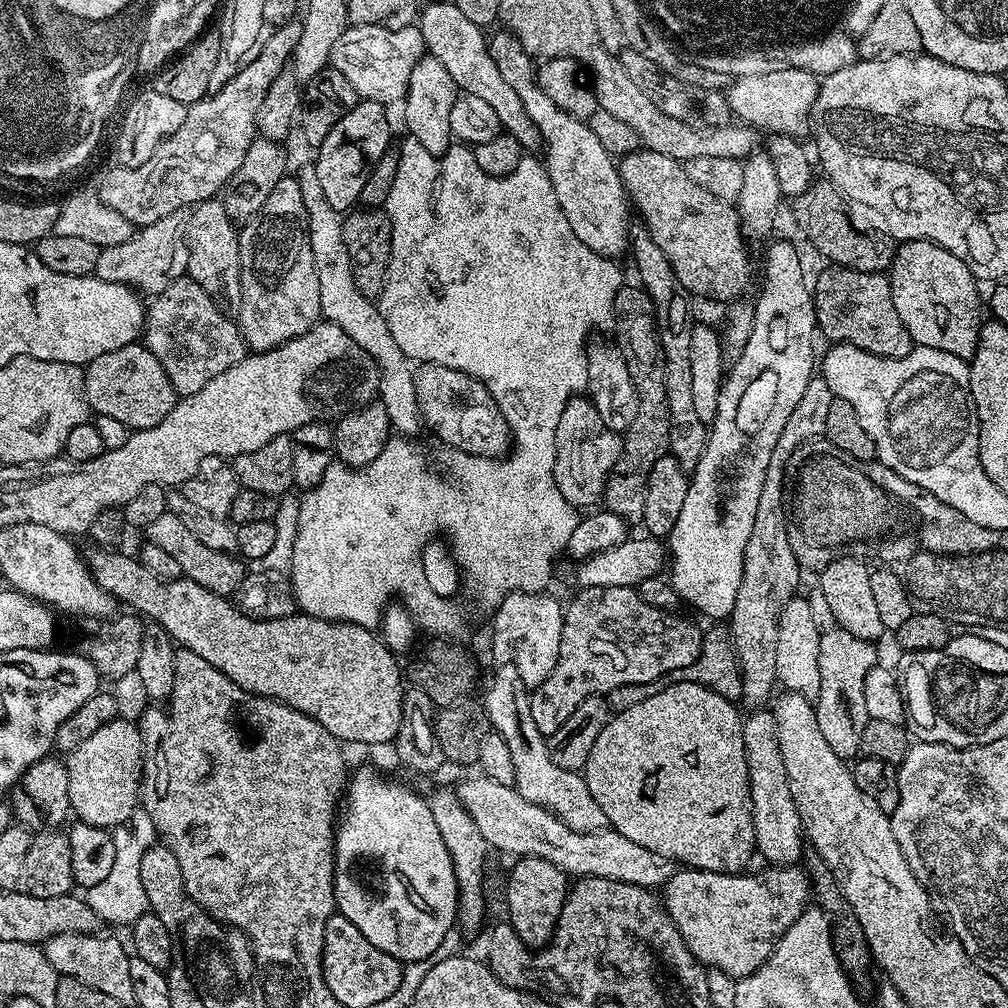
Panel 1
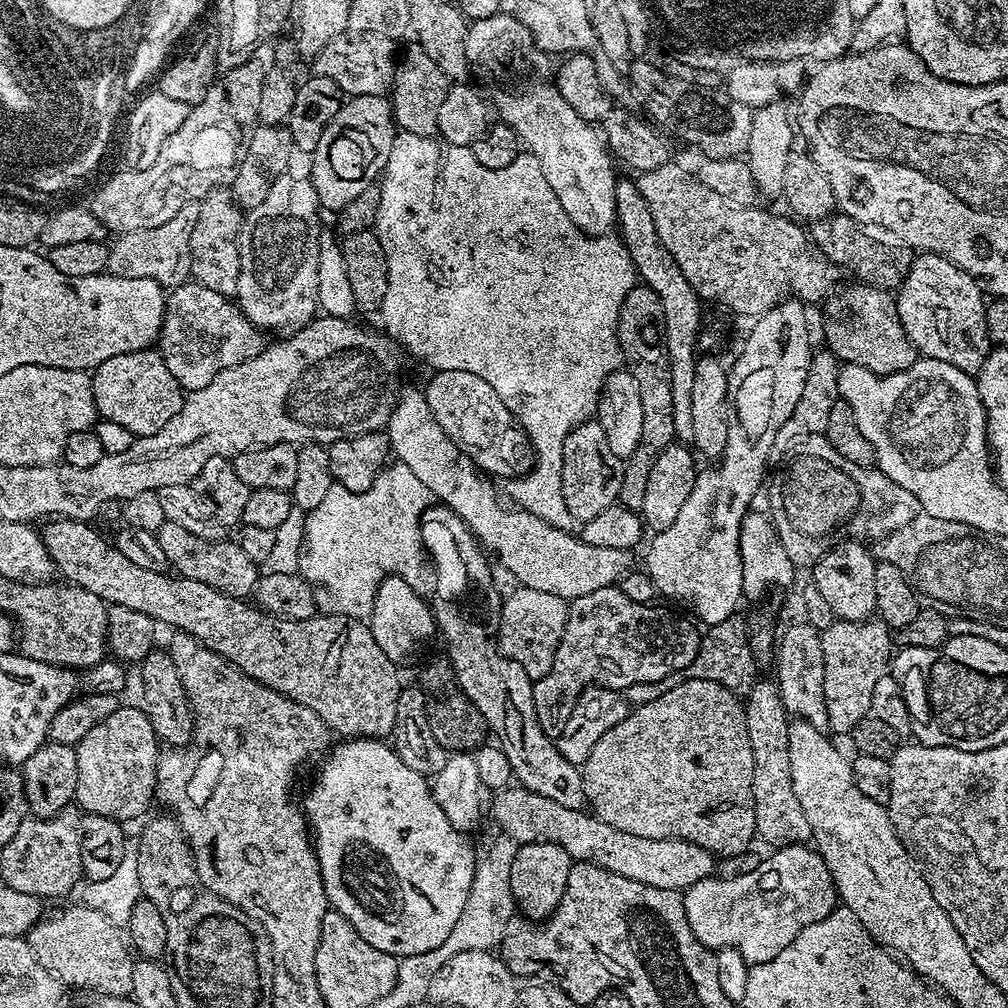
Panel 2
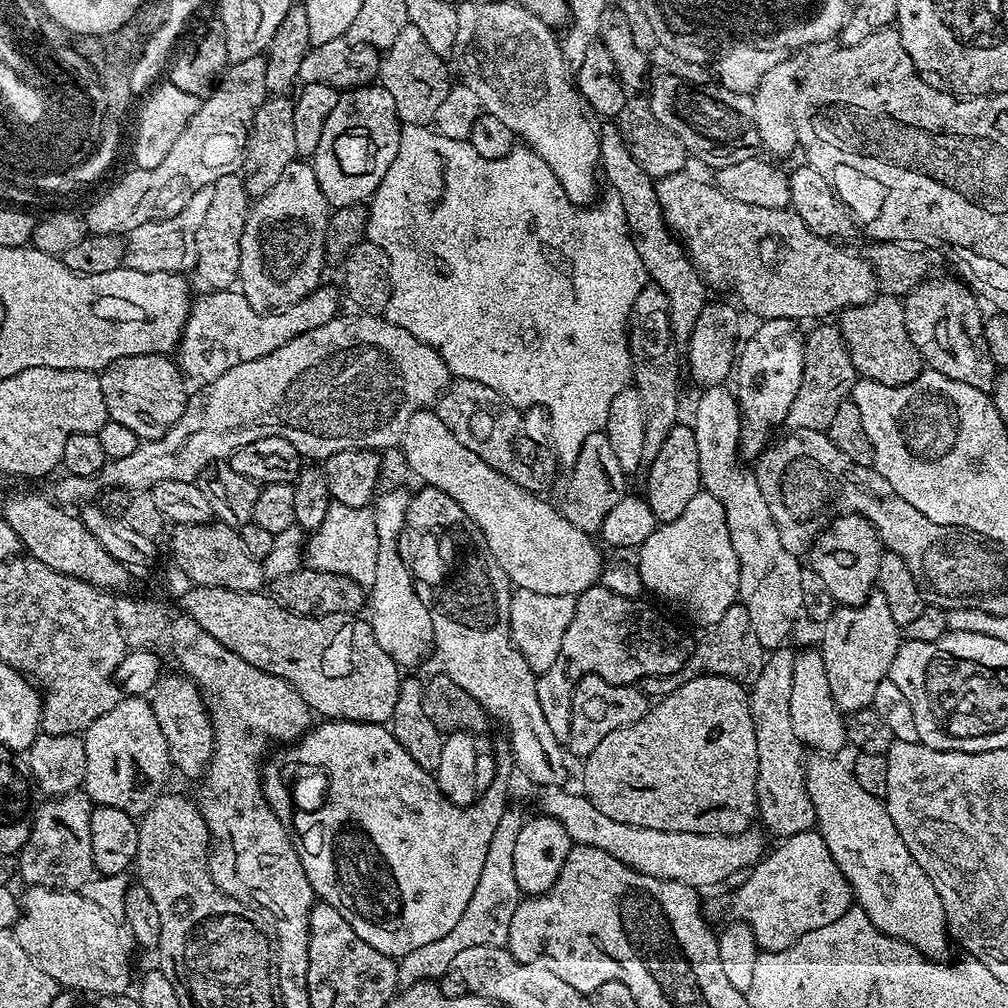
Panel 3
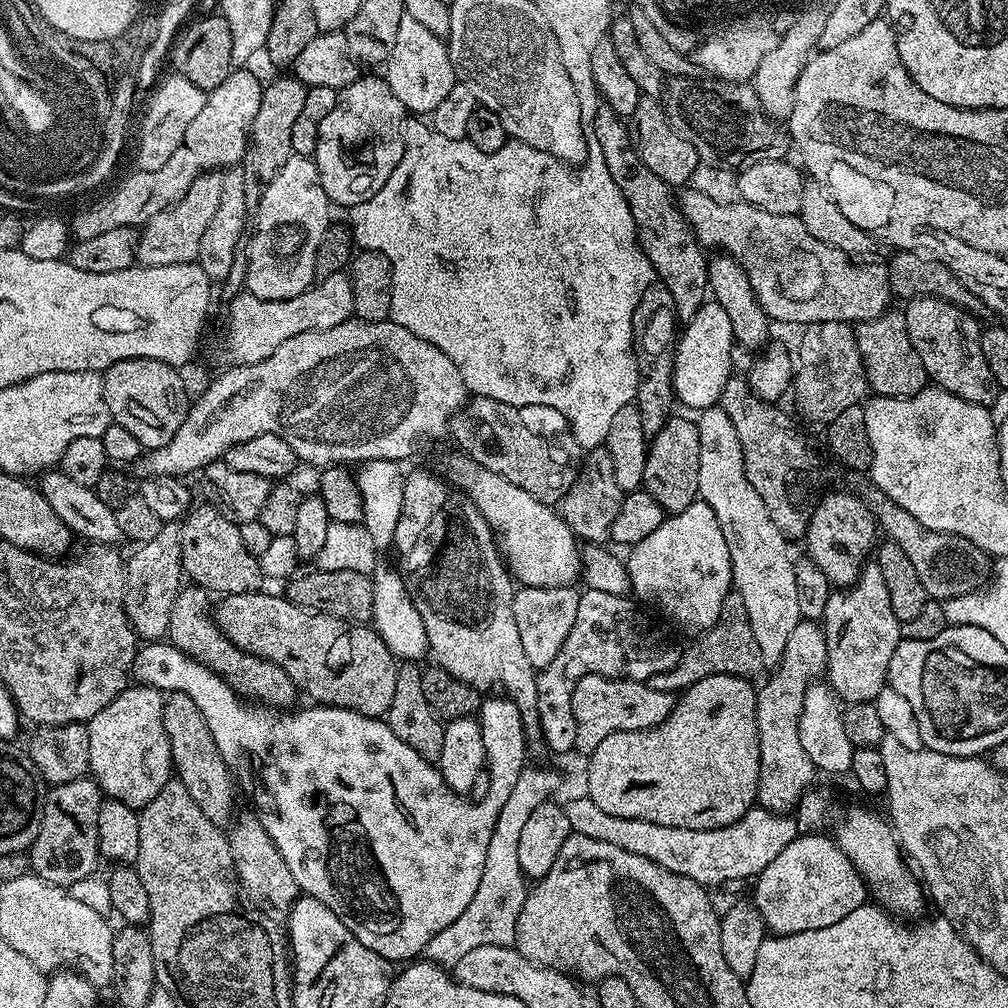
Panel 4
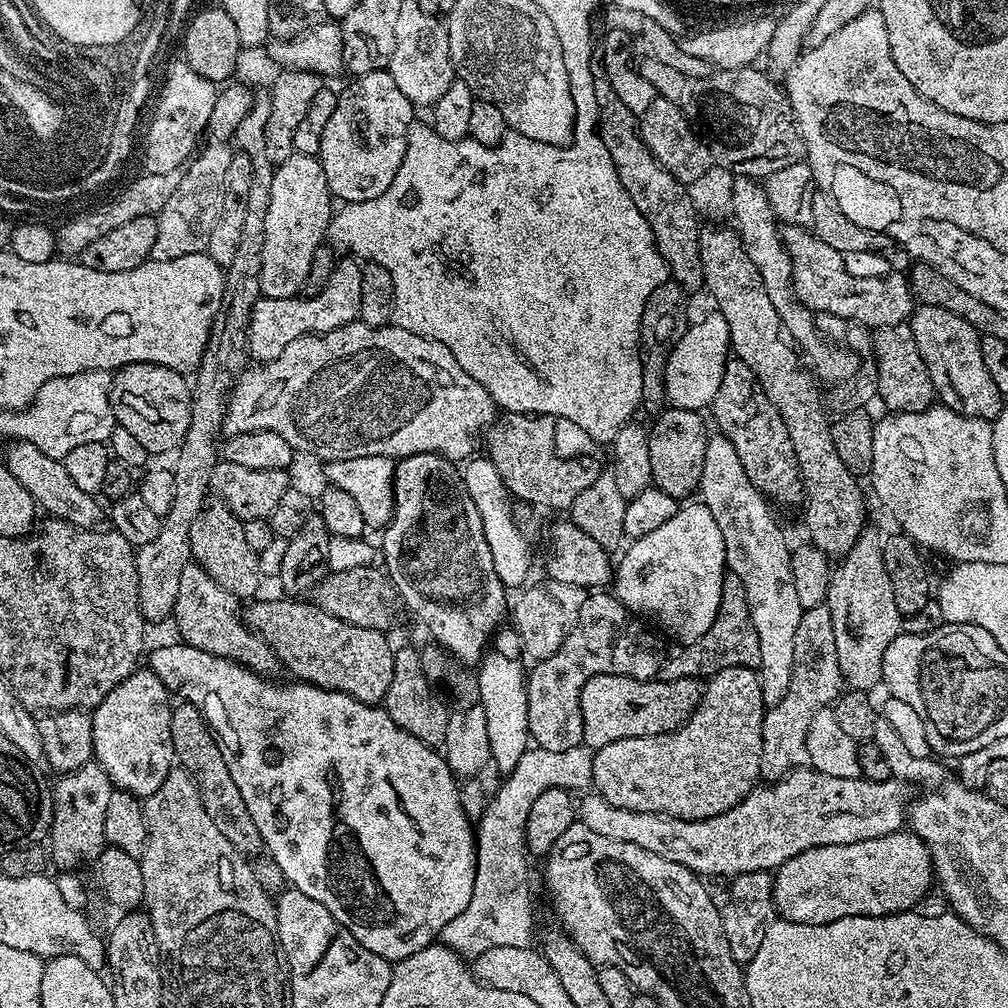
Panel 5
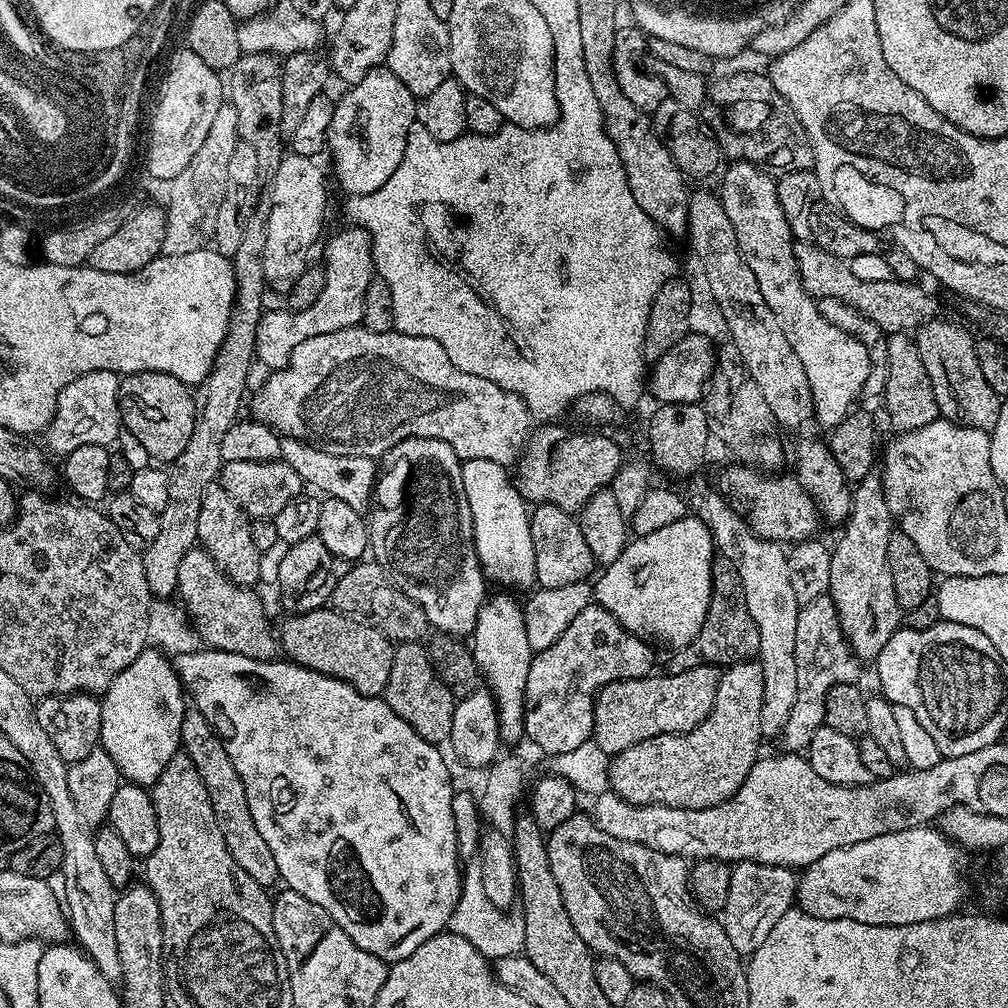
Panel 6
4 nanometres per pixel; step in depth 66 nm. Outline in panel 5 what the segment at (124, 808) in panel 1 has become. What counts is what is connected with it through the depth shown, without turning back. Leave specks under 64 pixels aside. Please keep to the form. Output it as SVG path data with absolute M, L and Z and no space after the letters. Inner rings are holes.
M147 666L137 667L126 679L92 712L92 725L94 726L94 742L92 743L92 755L95 763L106 770L106 774L112 780L113 785L119 791L130 792L137 798L146 798L166 782L166 774L174 767L174 746L170 738L170 718L174 707L173 697L168 687Z

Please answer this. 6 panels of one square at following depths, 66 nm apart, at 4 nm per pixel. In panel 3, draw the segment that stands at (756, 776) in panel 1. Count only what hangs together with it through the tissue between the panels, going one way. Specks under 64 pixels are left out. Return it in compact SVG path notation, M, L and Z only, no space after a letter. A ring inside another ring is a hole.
M781 646L767 653L758 682L750 686L750 718L754 718L754 738L758 742L758 782L756 811L759 823L764 823L776 838L809 831L815 825L814 806L808 797L804 781L806 754L790 722L790 690L794 686L796 652Z

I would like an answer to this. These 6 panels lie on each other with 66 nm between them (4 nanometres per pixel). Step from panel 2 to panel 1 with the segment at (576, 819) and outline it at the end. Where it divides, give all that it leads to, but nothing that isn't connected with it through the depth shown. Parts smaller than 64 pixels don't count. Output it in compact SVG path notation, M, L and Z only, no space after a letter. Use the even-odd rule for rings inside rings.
M483 774L477 777L477 780L468 780L458 788L458 795L470 818L474 818L474 826L478 826L482 838L486 838L489 849L509 852L512 858L546 858L572 878L601 876L649 890L659 889L659 884L660 887L667 885L673 876L673 861L662 858L662 854L654 854L654 850L646 850L646 846L638 846L638 842L630 842L630 838L622 838L622 834L611 830L574 830L550 810L526 802L515 786L502 786L502 782L494 782Z

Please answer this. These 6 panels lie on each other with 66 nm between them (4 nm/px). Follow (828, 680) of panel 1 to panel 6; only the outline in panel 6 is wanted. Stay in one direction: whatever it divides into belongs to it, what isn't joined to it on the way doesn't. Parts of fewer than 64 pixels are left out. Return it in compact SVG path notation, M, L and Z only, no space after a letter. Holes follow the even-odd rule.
M873 474L862 478L856 485L852 494L852 512L849 514L846 523L843 525L844 533L840 536L840 541L834 544L832 548L832 557L830 558L830 586L828 587L828 595L832 597L836 609L838 610L838 618L840 625L844 631L844 637L848 640L848 645L851 646L852 652L857 660L861 662L875 661L878 654L882 654L882 646L886 646L886 642L890 642L890 638L902 627L902 609L898 598L894 594L894 578L890 578L890 566L886 558L886 545L890 543L890 534L894 531L894 521L890 514L890 506L884 497L884 482L879 475Z

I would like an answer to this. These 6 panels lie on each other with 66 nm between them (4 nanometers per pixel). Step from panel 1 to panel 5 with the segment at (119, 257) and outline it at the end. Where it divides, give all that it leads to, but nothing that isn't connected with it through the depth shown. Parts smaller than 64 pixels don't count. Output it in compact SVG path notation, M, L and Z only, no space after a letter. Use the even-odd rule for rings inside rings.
M212 142L216 144L205 143L203 148L188 160L182 174L176 181L176 189L174 194L170 194L170 198L166 198L166 206L162 206L162 210L156 216L156 225L158 226L158 238L154 238L154 250L151 259L153 260L173 260L174 258L183 258L186 254L198 254L199 252L207 252L208 243L210 242L210 234L214 231L214 226L218 222L218 218L222 214L222 206L224 205L224 195L226 194L226 173L230 166L230 158L233 149L227 148L227 143Z

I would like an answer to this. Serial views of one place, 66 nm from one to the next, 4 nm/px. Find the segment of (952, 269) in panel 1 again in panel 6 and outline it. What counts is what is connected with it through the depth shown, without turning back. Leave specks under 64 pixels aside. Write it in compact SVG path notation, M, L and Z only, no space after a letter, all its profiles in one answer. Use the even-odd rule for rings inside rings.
M943 318L927 320L914 332L918 354L922 354L922 366L926 366L926 374L930 374L941 417L991 433L1000 417L1002 397L994 394L994 389L986 383L986 377L978 367L977 337L971 336L963 328L965 325L960 324Z

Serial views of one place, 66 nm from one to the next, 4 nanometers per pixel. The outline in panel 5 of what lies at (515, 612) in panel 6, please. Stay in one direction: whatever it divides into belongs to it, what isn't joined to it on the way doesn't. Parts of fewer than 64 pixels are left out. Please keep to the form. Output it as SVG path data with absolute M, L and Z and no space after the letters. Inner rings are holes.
M515 630L497 631L491 641L491 650L485 651L483 660L478 665L476 677L482 690L492 688L492 708L494 713L494 768L500 774L507 774L518 766L518 758L530 747L528 734L528 685L526 683L526 668L520 665L522 649L520 635Z

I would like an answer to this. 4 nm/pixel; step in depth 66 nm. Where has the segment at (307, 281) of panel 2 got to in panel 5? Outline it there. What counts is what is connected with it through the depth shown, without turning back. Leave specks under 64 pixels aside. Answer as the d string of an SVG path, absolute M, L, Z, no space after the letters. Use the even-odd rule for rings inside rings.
M293 152L290 158L286 158L286 162L275 165L270 186L270 206L266 209L266 243L262 246L260 295L263 299L291 300L303 289L314 250L325 243L333 211L334 197L317 157Z

